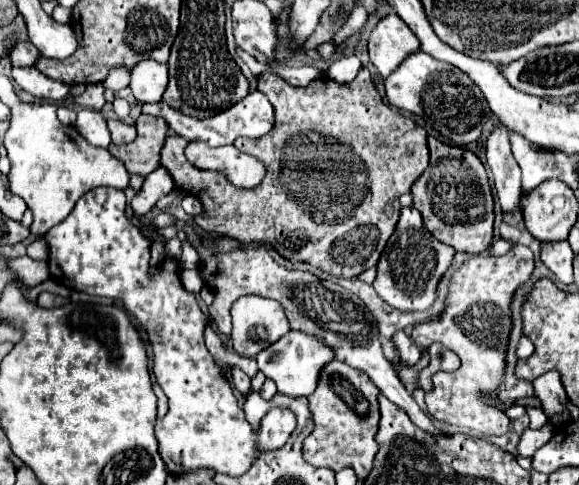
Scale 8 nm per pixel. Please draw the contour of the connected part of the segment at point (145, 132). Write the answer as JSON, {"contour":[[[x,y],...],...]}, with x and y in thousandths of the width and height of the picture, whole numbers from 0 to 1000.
{"contour":[[[242,237],[235,249],[235,266],[238,278],[228,295],[190,295],[187,311],[214,336],[221,357],[252,365],[276,344],[276,307],[283,303],[290,278],[290,254],[280,241]]]}

